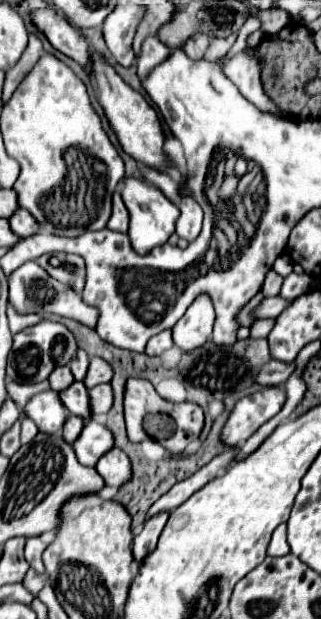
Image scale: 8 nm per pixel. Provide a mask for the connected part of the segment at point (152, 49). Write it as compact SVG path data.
M149 36L143 42L141 56L137 58L137 74L147 76L147 72L151 68L155 68L155 64L161 64L169 54L171 54L171 50L157 36Z

